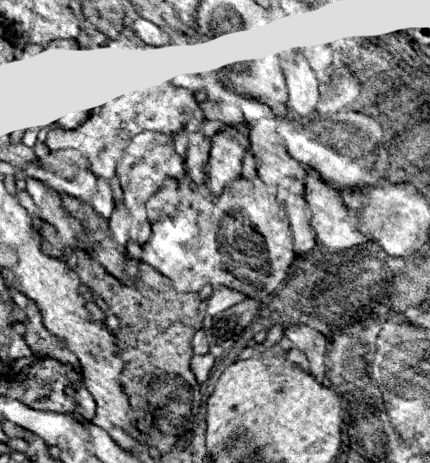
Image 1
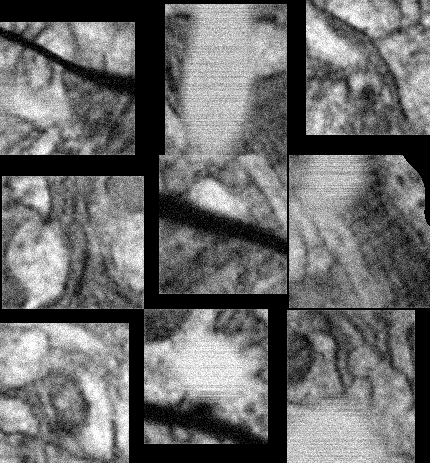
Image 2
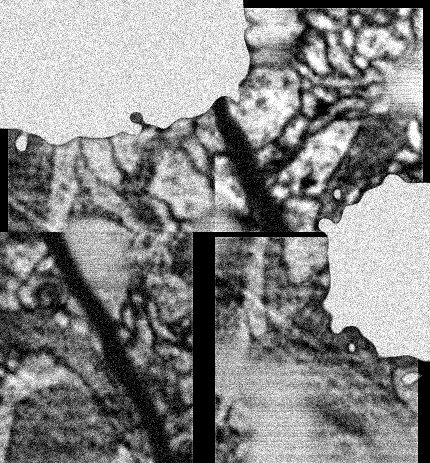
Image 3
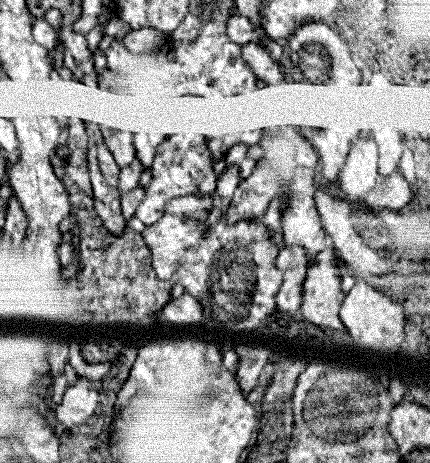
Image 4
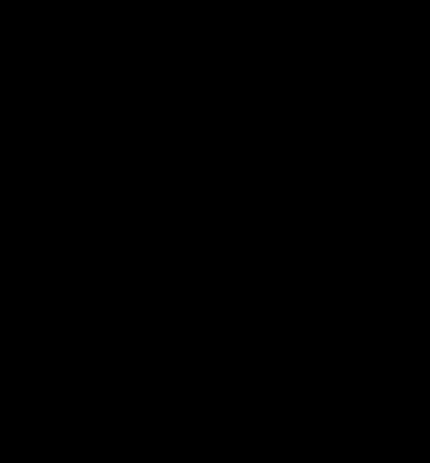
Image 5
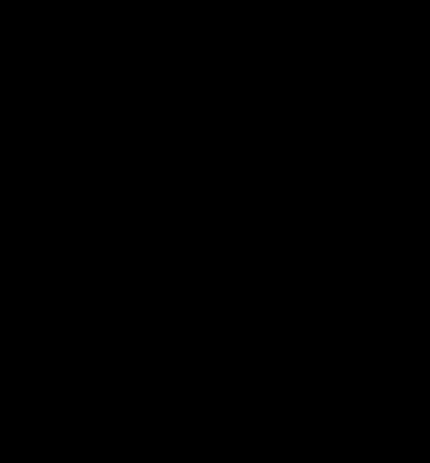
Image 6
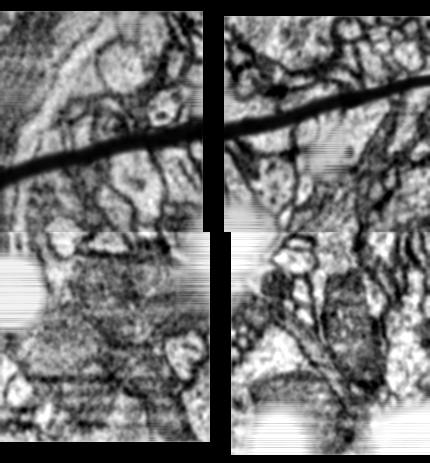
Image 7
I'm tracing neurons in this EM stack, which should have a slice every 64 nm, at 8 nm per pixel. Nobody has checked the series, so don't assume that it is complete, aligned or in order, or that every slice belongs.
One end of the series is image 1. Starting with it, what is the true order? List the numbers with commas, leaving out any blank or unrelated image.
1, 4, 2, 7, 3

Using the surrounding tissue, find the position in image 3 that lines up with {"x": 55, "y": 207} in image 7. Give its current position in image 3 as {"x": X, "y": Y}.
{"x": 90, "y": 213}

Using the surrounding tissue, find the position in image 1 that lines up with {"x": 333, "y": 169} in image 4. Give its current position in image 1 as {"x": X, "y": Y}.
{"x": 280, "y": 105}

